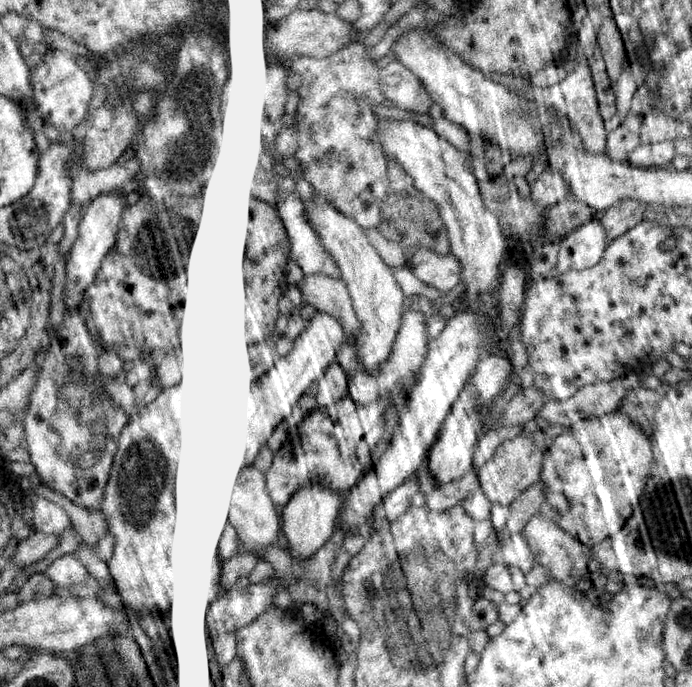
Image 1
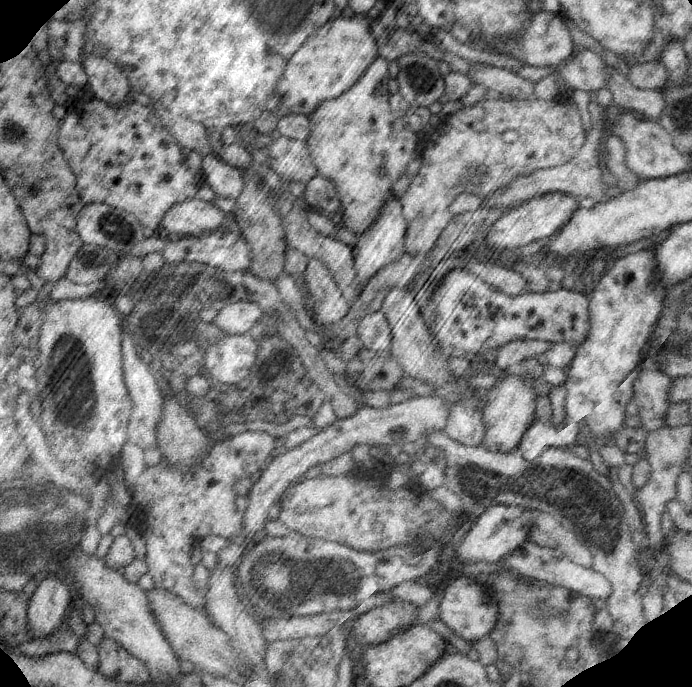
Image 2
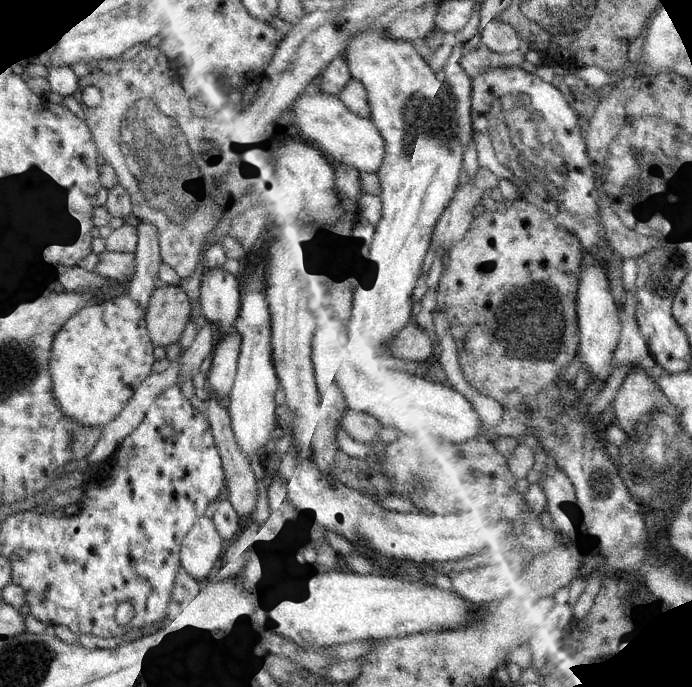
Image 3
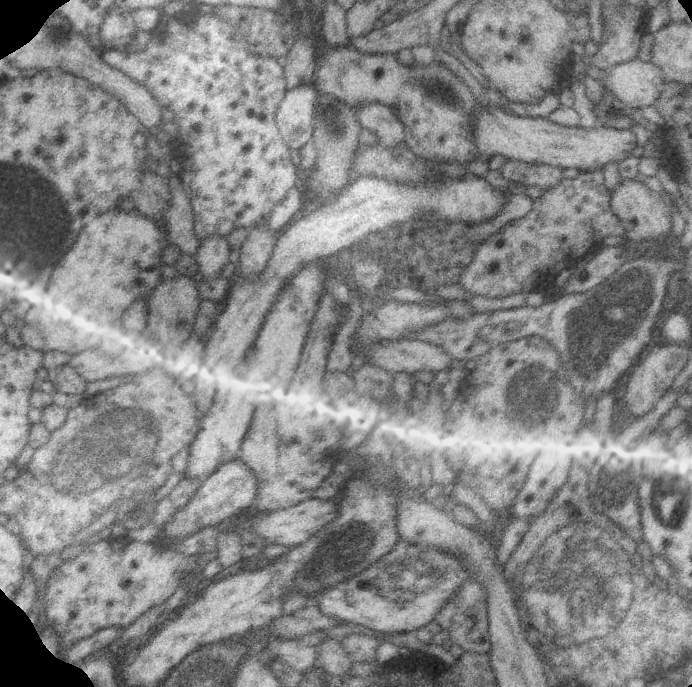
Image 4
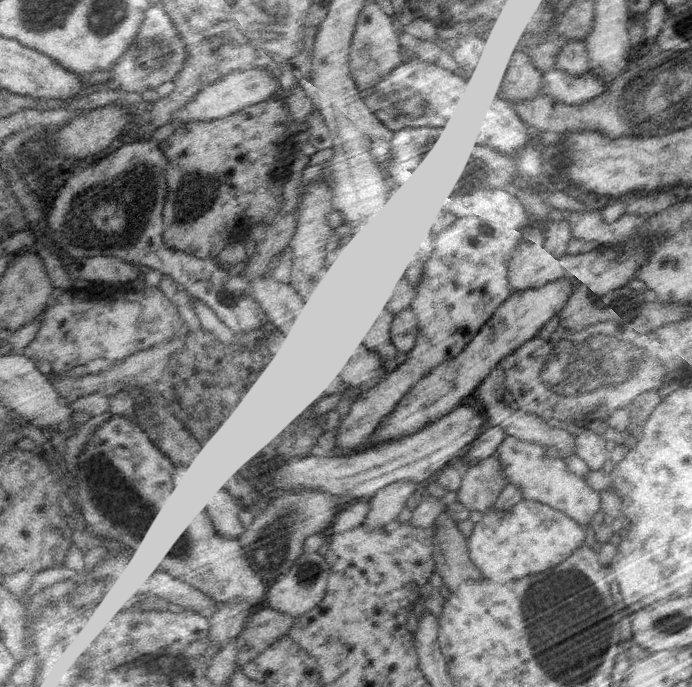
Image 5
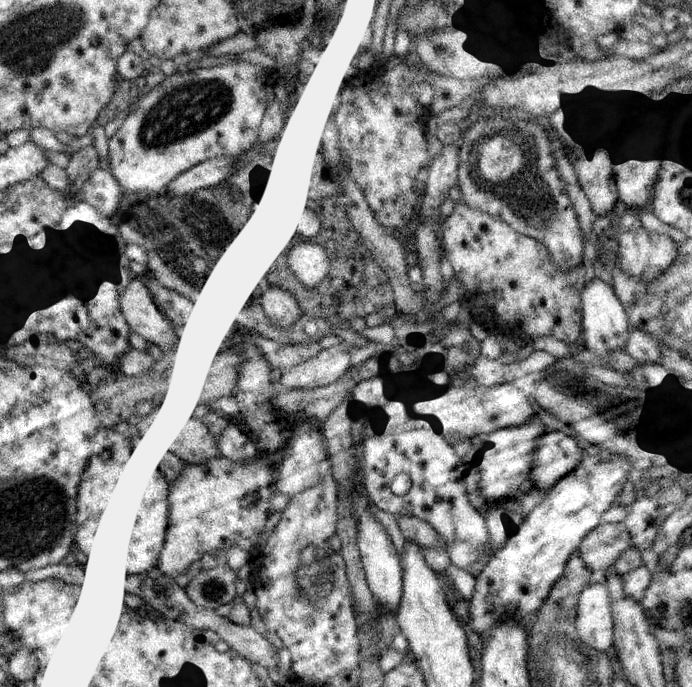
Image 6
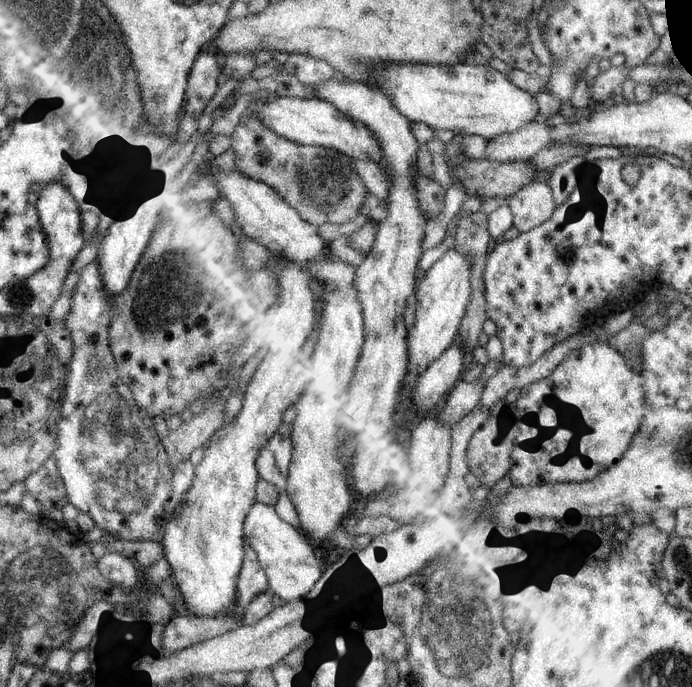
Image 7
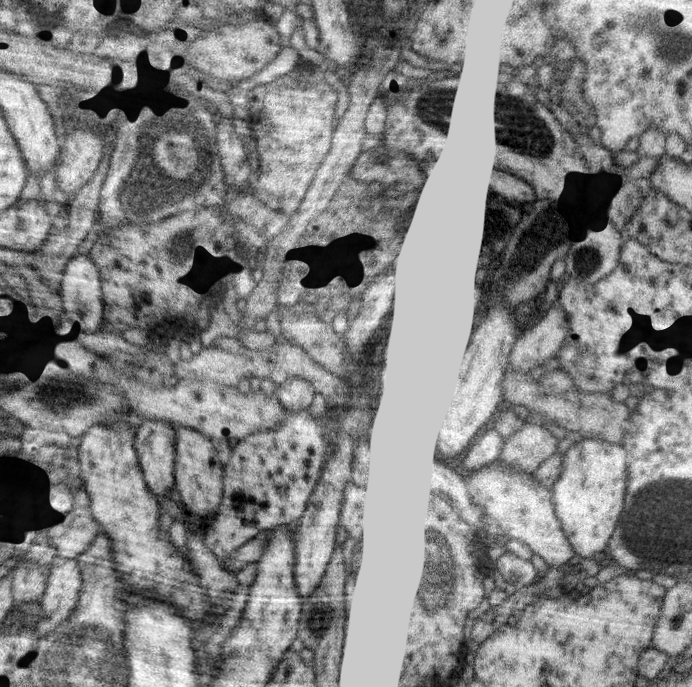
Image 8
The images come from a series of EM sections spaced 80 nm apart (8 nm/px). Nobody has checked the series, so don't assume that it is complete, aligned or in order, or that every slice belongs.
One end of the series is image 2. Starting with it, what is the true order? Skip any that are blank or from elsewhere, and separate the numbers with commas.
2, 6, 8, 5, 4, 1, 3, 7

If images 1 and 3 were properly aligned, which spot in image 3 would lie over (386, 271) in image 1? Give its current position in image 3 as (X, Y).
(362, 406)

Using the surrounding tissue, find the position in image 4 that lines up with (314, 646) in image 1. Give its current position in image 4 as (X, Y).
(121, 548)

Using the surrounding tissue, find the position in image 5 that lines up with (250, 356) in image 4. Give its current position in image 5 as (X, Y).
(454, 406)

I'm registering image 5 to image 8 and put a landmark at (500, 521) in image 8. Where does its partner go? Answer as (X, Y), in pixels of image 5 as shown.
(543, 452)

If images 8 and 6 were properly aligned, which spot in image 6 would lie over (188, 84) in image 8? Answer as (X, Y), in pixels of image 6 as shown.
(492, 86)

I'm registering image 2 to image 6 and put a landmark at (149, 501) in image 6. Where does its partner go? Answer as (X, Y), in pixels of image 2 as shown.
(322, 93)

